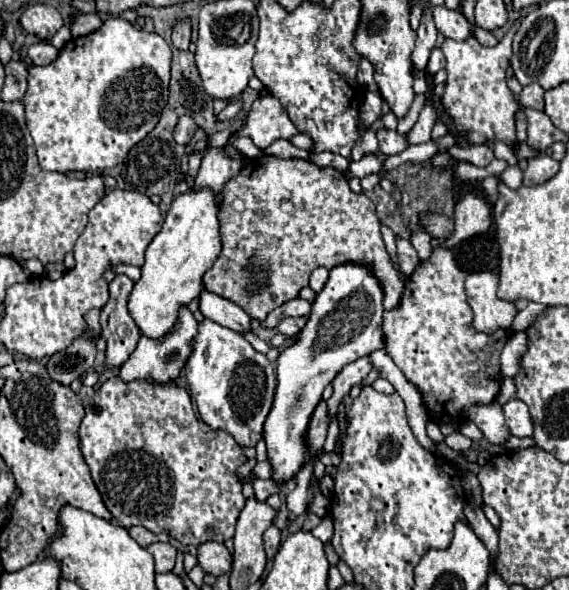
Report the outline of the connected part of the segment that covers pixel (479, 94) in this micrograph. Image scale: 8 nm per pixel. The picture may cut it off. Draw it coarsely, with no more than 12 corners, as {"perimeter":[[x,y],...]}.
{"perimeter":[[474,36],[440,46],[442,104],[468,142],[516,144],[518,104],[498,48]]}

